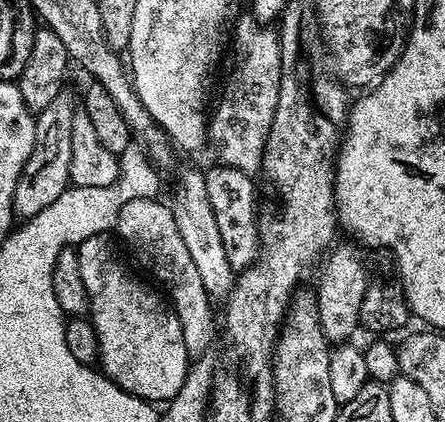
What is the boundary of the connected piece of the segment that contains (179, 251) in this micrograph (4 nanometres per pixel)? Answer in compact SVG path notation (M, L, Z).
M150 197L125 203L119 216L117 234L131 248L132 255L167 288L166 296L183 328L188 358L198 359L210 350L207 348L215 337L215 313L211 310L213 298L205 291L205 283L189 255L189 247L185 247L181 231L177 231L174 208L170 204L162 205L161 202Z

